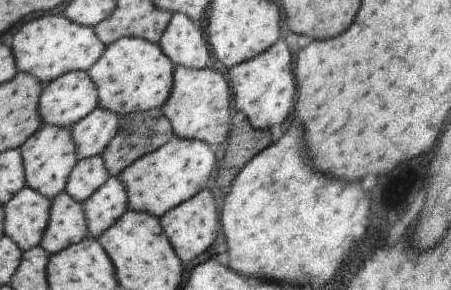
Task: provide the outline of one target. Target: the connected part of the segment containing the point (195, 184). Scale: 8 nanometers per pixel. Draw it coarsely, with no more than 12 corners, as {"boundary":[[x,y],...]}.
{"boundary":[[173,136],[118,175],[128,209],[160,219],[204,190],[216,157]]}

